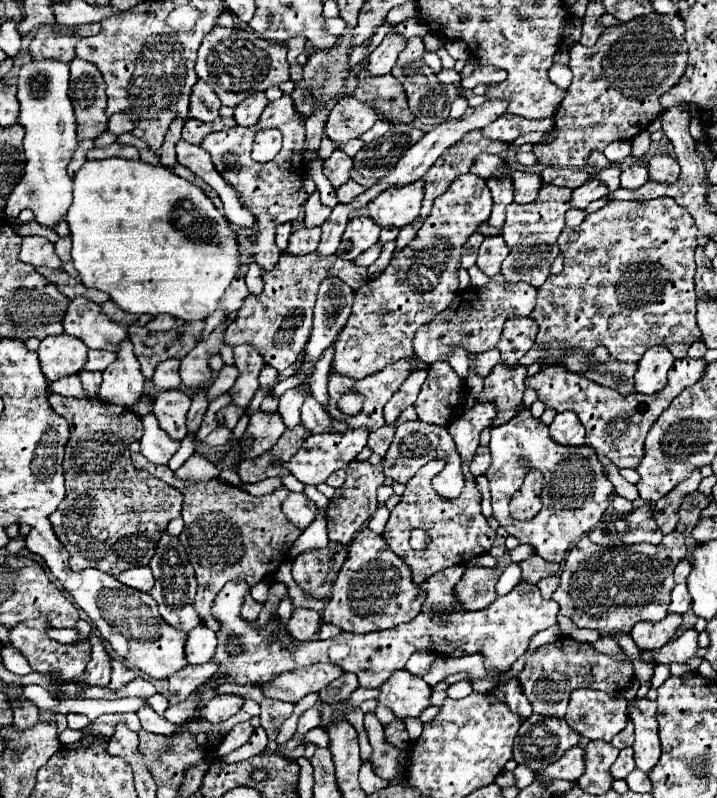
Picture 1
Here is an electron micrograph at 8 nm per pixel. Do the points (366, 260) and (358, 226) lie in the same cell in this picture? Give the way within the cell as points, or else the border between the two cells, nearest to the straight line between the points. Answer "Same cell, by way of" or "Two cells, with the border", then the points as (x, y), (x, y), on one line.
Two cells, with the border (353, 260), (359, 257), (359, 255), (361, 255), (365, 251), (367, 251), (370, 247), (378, 243)

